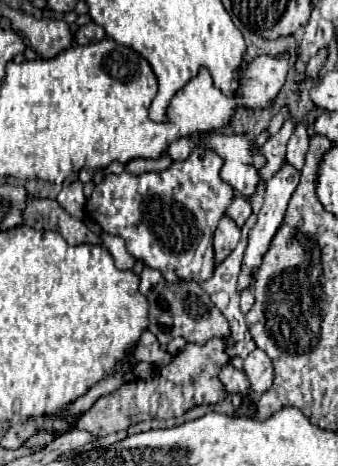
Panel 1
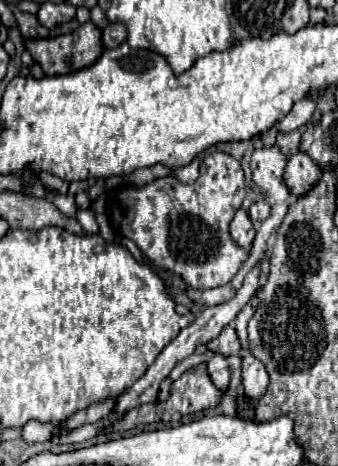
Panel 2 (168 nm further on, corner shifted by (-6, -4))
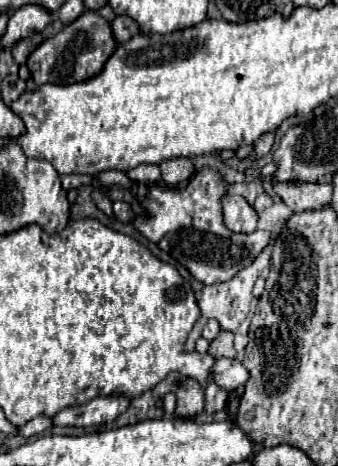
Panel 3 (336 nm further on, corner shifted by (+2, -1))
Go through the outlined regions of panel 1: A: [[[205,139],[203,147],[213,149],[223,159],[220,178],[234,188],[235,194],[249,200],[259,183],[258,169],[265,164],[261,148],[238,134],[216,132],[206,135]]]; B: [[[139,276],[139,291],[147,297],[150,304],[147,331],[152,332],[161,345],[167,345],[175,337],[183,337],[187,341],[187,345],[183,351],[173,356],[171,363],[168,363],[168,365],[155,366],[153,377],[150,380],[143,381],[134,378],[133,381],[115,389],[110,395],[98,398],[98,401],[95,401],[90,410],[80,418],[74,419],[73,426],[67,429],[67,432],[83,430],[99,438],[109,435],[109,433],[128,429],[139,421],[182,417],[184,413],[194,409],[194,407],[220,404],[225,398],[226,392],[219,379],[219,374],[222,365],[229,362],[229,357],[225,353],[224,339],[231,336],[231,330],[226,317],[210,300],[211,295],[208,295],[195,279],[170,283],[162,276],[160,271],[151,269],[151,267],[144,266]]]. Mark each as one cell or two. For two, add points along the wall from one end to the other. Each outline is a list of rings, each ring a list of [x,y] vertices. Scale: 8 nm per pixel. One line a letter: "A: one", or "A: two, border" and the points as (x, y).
A: one
B: two, border (223, 340), (214, 337), (203, 344), (187, 342)

